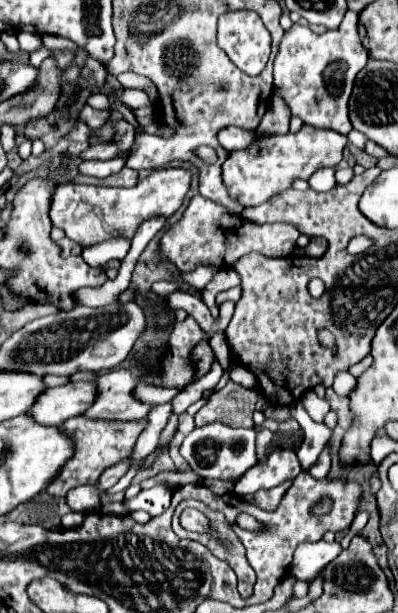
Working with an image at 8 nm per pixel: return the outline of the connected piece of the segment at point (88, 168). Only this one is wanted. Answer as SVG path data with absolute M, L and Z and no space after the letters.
M115 156L111 160L85 160L79 164L79 172L85 176L107 178L107 176L119 172L123 166L125 166L125 160L121 156Z

